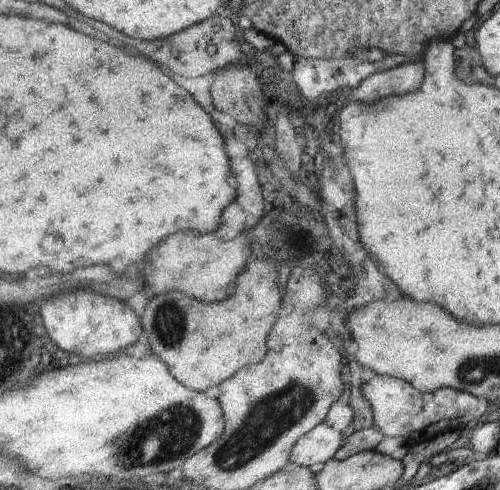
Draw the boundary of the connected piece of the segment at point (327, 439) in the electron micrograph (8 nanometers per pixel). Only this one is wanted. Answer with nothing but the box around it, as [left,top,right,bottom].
[291,422,345,467]

